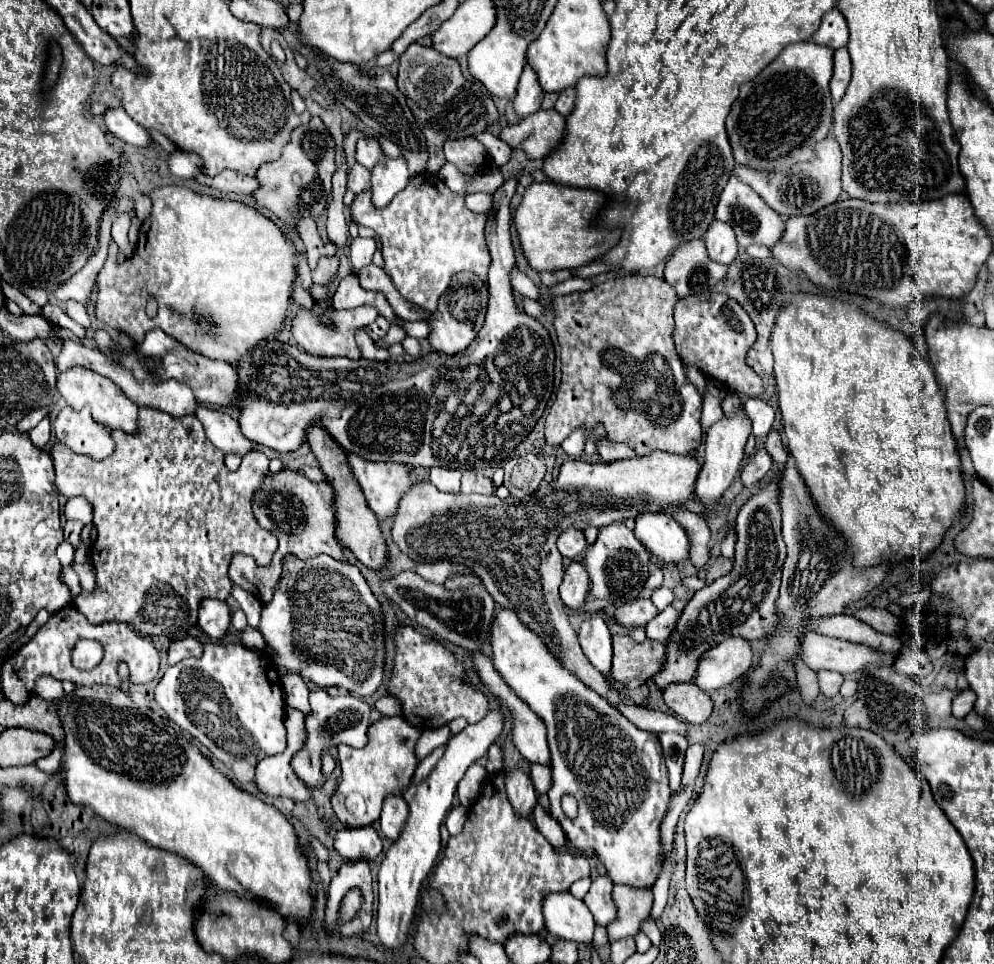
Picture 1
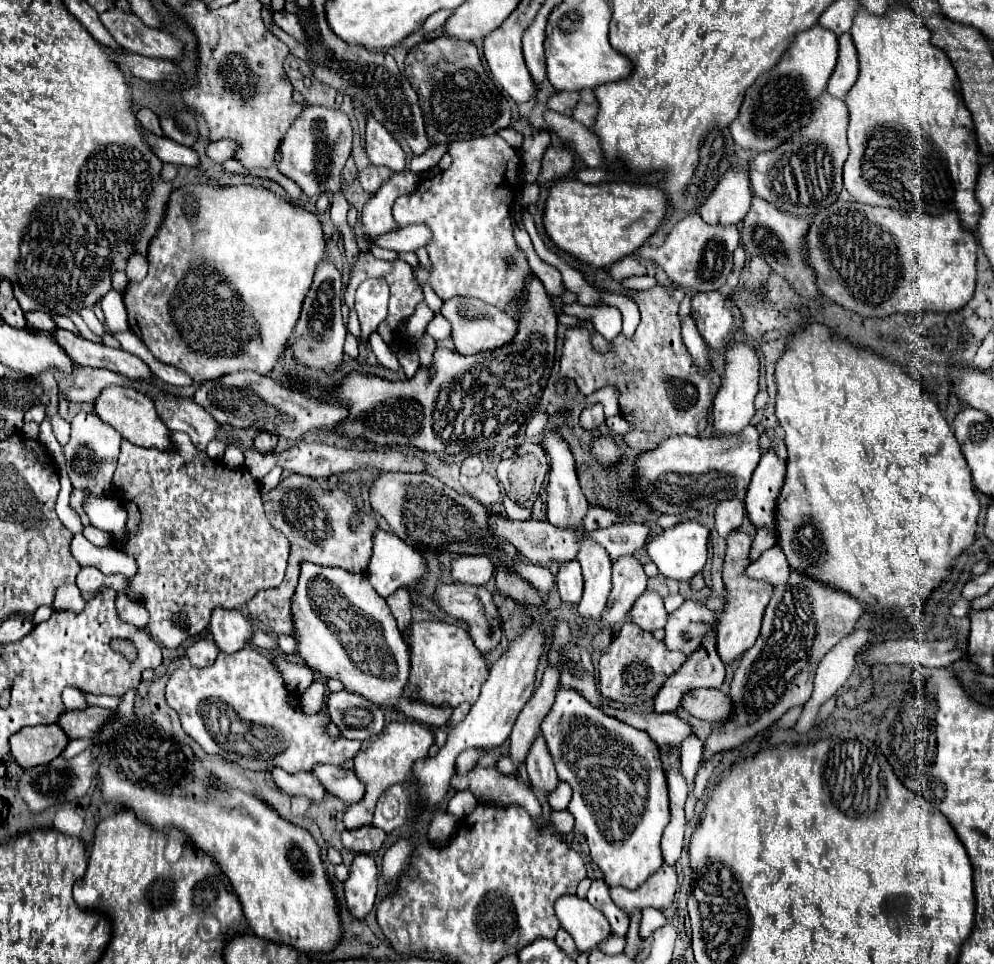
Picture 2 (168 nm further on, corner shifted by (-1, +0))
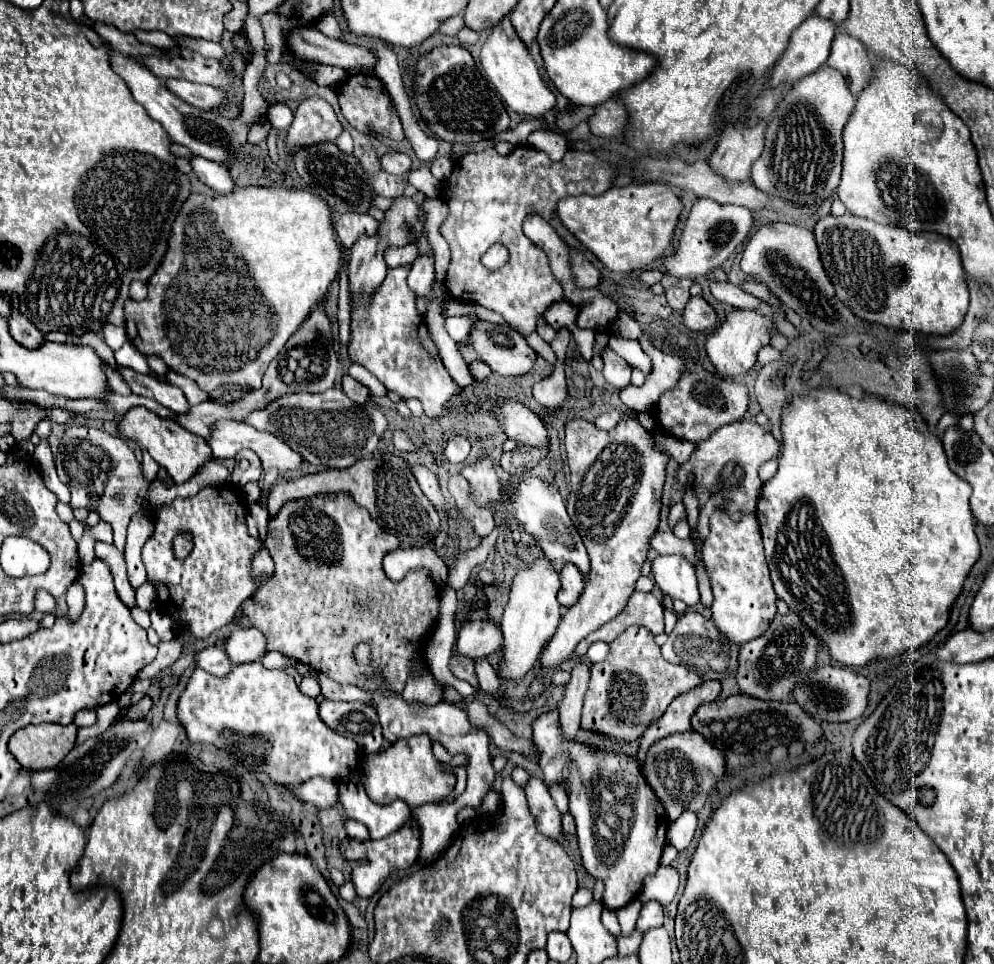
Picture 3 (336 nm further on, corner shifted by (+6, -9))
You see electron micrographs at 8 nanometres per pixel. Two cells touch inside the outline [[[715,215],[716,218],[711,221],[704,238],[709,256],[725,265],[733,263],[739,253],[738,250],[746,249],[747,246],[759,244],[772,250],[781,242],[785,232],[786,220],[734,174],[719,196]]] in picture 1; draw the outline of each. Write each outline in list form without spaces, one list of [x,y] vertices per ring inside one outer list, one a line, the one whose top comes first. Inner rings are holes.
[[[734,174],[729,178],[729,182],[719,196],[715,215],[717,219],[724,220],[734,229],[739,249],[759,244],[772,250],[781,242],[785,232],[786,220],[783,220],[783,217],[771,209],[756,191],[753,191],[746,183],[742,183]]]
[[[713,218],[704,238],[712,259],[725,265],[730,265],[735,261],[739,253],[739,246],[734,229],[730,227],[729,223]]]

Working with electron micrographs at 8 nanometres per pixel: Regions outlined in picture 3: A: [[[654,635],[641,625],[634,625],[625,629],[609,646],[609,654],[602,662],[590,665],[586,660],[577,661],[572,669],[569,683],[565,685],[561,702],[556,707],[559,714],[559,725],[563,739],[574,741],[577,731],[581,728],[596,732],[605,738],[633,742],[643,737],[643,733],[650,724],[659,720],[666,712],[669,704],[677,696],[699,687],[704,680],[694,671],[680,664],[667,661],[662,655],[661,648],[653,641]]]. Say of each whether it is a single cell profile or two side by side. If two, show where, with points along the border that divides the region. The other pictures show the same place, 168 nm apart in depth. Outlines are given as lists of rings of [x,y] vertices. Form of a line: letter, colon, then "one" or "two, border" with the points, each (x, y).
A: two, border (590, 665), (589, 679), (582, 697), (580, 726)

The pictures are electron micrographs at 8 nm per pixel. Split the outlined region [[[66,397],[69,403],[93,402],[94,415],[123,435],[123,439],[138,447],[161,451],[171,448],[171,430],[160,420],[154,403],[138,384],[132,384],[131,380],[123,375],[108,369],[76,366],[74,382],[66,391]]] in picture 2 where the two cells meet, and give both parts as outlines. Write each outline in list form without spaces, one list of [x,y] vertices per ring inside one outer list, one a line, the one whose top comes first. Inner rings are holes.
[[[76,366],[74,382],[66,391],[69,403],[94,402],[102,389],[114,386],[133,386],[137,391],[142,391],[138,384],[132,384],[129,378],[108,371],[108,369]]]
[[[109,385],[102,389],[100,395],[95,397],[93,412],[104,423],[110,425],[114,430],[123,435],[130,443],[142,448],[155,448],[161,451],[171,448],[170,435],[166,424],[160,420],[154,403],[144,391],[137,391],[133,386]]]

